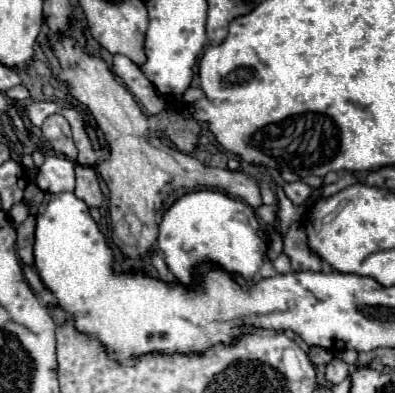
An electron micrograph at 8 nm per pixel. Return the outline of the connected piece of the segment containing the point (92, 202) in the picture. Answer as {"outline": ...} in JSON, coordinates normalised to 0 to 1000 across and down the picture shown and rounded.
{"outline":[[[190,422],[195,443],[195,473],[190,473],[190,499],[215,509],[225,529],[256,529],[261,519],[261,489],[251,478],[251,453],[246,438],[225,422]]]}

